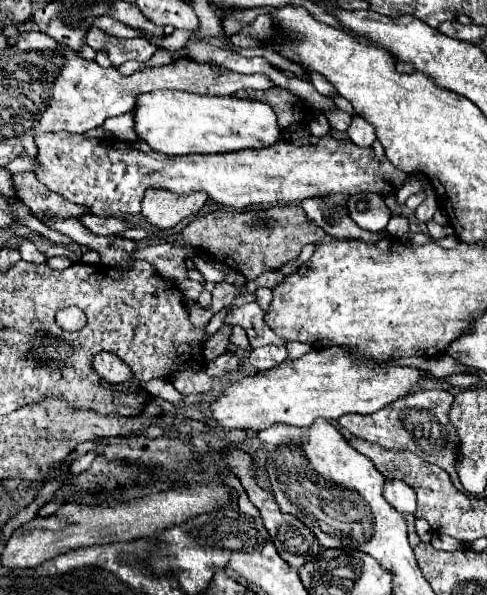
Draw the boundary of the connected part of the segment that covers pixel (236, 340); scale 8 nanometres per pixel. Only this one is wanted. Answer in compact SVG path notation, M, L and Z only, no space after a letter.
M234 326L234 330L232 330L232 336L230 336L230 342L232 342L232 344L236 344L240 350L250 350L248 336L246 336L244 328L240 328L240 326Z

